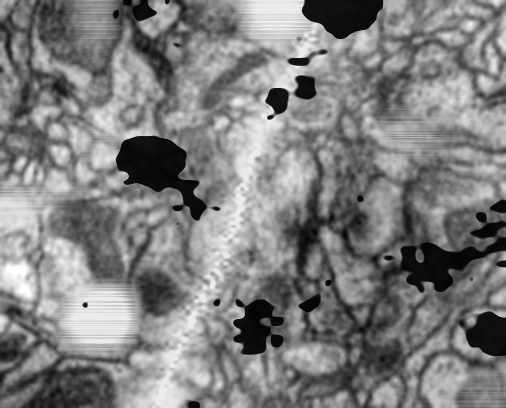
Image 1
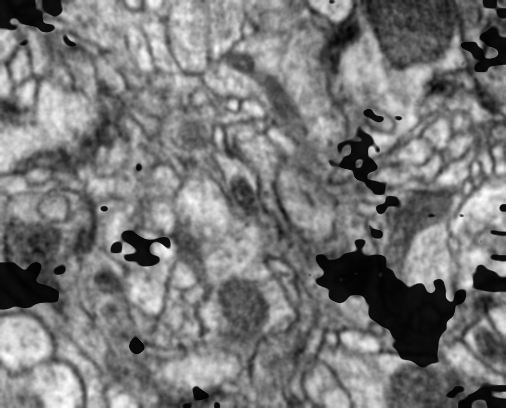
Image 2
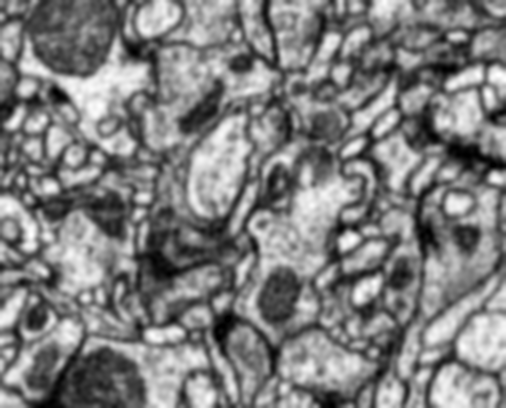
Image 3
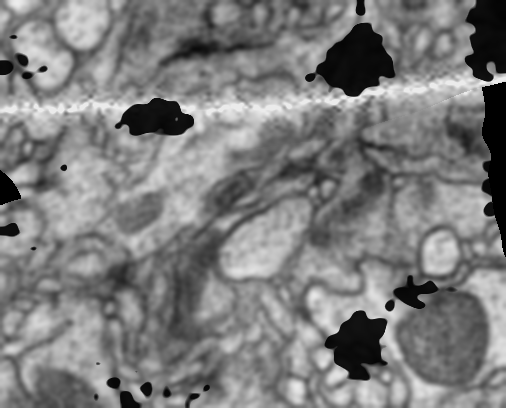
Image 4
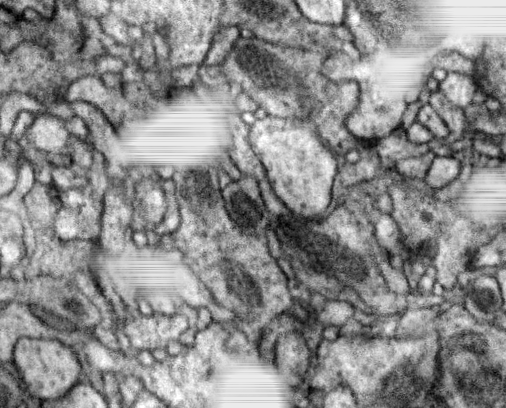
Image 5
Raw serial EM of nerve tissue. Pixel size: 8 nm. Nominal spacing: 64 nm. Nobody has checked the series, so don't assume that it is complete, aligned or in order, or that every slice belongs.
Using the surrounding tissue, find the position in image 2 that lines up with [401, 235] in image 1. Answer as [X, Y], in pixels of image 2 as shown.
[99, 246]

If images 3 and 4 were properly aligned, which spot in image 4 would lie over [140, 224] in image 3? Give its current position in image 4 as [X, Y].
[232, 337]

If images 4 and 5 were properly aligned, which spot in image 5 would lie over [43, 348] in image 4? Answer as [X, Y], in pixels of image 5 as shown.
[358, 399]

